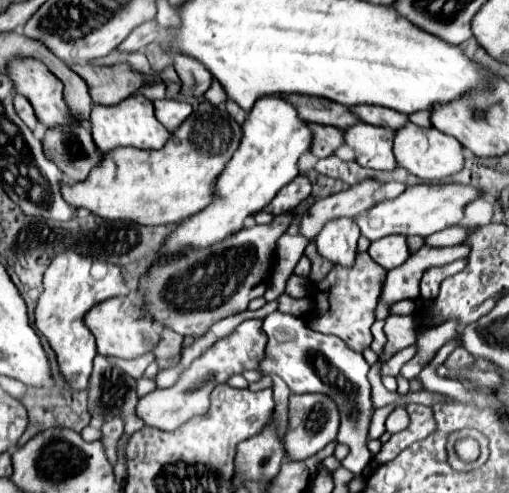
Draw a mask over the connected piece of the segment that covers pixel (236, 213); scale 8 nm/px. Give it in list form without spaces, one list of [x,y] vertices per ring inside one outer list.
[[[275,93],[269,97],[257,99],[257,103],[247,113],[247,119],[243,123],[241,145],[235,151],[233,159],[227,163],[225,171],[221,173],[221,179],[217,179],[217,183],[215,183],[217,197],[215,197],[213,205],[209,205],[195,217],[183,221],[181,225],[177,225],[177,233],[173,233],[173,237],[169,237],[169,245],[165,245],[165,251],[161,251],[159,257],[163,257],[165,253],[173,253],[173,249],[185,249],[185,245],[193,245],[193,247],[213,245],[213,243],[229,237],[229,233],[239,231],[243,227],[243,219],[247,219],[251,213],[261,211],[275,197],[275,193],[281,187],[285,187],[289,181],[293,181],[299,175],[299,157],[311,149],[311,143],[313,143],[313,131],[309,129],[309,123],[297,115],[295,105],[285,95]]]

